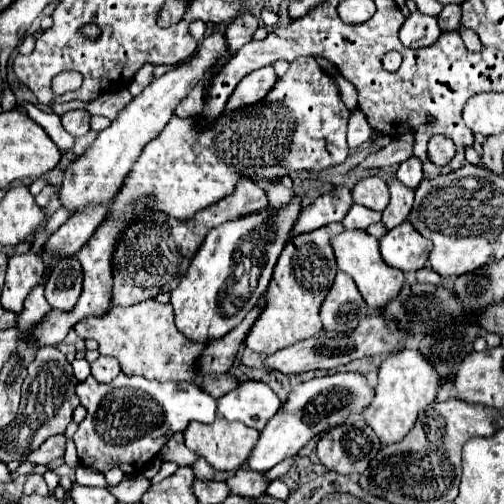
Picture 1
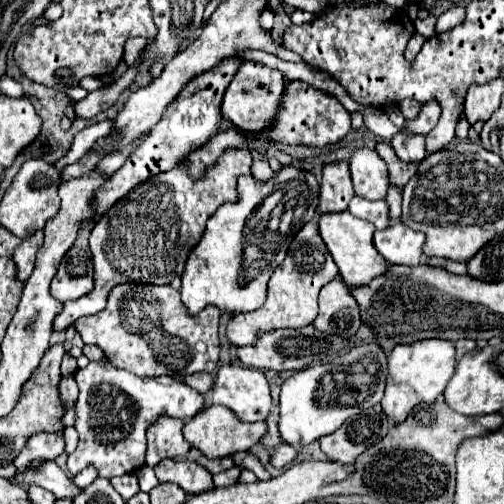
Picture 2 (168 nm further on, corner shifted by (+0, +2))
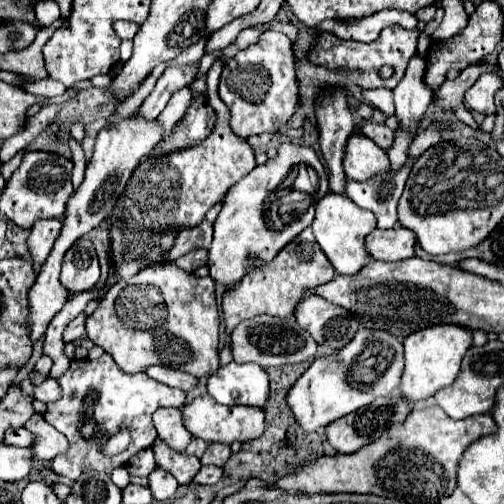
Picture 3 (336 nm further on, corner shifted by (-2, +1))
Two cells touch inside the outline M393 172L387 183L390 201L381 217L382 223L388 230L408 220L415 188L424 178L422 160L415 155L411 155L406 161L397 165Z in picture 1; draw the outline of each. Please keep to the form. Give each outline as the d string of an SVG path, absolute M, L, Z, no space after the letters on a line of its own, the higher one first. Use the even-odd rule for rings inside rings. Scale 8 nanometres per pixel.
M411 155L406 161L397 165L393 172L401 183L411 186L413 190L424 178L422 160L419 160L415 155Z
M394 173L387 185L390 193L390 201L384 212L382 212L381 221L389 230L408 220L415 190L411 186L407 186L407 184L401 183L398 176Z

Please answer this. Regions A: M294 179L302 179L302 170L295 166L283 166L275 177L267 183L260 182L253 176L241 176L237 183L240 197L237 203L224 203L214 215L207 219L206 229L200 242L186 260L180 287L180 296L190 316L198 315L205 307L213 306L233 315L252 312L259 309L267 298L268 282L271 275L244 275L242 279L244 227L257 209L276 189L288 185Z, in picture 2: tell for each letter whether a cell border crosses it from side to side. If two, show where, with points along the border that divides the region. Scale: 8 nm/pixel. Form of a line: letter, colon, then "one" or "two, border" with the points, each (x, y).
A: one

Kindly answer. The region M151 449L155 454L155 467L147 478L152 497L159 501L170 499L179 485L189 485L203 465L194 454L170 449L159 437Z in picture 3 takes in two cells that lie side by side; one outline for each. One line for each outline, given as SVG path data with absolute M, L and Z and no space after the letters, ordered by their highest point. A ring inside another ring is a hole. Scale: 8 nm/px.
M159 437L152 443L151 449L155 454L155 467L169 472L179 485L189 485L203 465L194 454L170 449Z
M154 467L154 470L147 476L152 497L159 501L170 499L177 493L178 482L169 472Z

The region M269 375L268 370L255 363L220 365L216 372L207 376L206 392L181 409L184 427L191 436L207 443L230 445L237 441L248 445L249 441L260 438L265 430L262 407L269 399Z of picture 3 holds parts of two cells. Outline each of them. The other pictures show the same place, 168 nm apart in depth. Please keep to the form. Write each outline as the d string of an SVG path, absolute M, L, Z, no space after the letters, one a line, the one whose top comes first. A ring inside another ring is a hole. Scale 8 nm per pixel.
M229 362L229 364L220 365L216 372L207 376L206 393L212 396L219 404L225 404L226 407L243 405L243 407L262 409L269 399L269 375L270 372L268 370L255 363L238 364Z
M206 392L194 398L189 404L185 404L181 409L181 415L184 427L191 436L205 440L207 443L230 445L237 441L248 445L249 441L260 438L265 430L265 414L261 408L243 407L243 405L226 407L225 404L216 402Z

